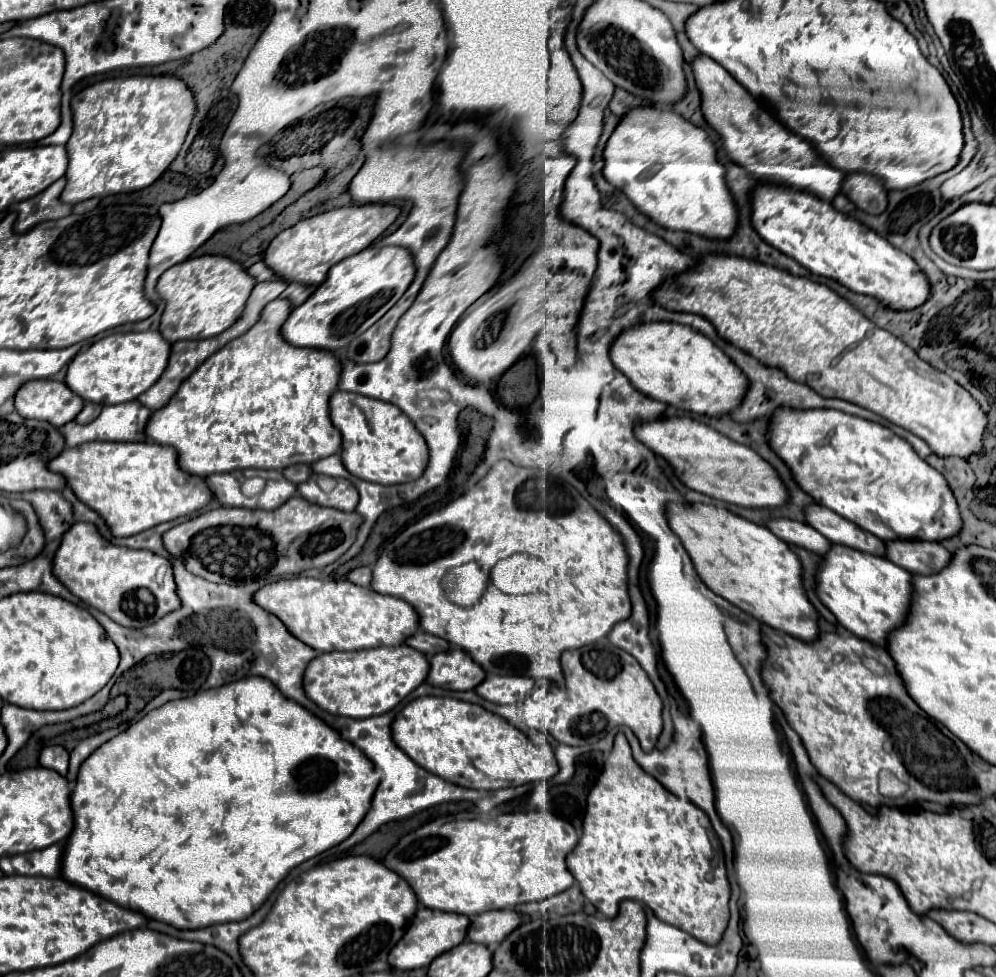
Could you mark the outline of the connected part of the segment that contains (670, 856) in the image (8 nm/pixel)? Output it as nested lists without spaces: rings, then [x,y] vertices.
[[[619,732],[613,750],[603,762],[603,770],[587,796],[587,810],[583,816],[583,834],[577,834],[577,846],[567,856],[567,870],[573,874],[581,894],[607,918],[617,914],[621,900],[637,900],[653,910],[653,914],[691,934],[703,944],[717,944],[729,922],[729,882],[719,838],[707,814],[667,792],[653,776],[641,770],[633,760],[627,738]]]

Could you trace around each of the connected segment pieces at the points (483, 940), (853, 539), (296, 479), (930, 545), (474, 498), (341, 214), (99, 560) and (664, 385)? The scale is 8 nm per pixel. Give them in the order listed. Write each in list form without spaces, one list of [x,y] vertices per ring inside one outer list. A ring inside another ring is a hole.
[[[493,910],[493,912],[483,912],[477,918],[471,920],[469,930],[467,930],[467,940],[475,944],[485,944],[487,948],[495,948],[513,926],[521,924],[521,916],[513,910]]]
[[[813,504],[813,506],[805,506],[803,514],[805,514],[805,522],[817,532],[821,532],[833,544],[843,544],[861,552],[883,556],[883,540],[861,530],[857,524],[841,518],[833,510]]]
[[[293,464],[293,466],[289,466],[289,468],[283,470],[283,476],[289,482],[293,482],[293,484],[301,484],[301,482],[305,482],[311,476],[311,470],[305,464]]]
[[[887,540],[885,558],[909,570],[911,574],[935,574],[949,562],[949,550],[937,542],[923,540]]]
[[[507,460],[493,464],[485,478],[463,492],[457,500],[409,524],[391,542],[387,542],[379,550],[379,558],[373,566],[371,588],[409,602],[419,616],[421,630],[445,638],[449,644],[465,650],[487,674],[549,678],[553,682],[563,682],[559,666],[559,656],[563,650],[581,648],[607,636],[617,620],[621,622],[631,614],[631,602],[627,596],[627,558],[621,536],[581,494],[577,494],[573,486],[567,486],[541,468],[519,468]],[[481,560],[501,562],[493,566],[489,574],[489,570],[479,566]],[[541,560],[548,562],[548,576],[543,577]]]
[[[365,204],[335,208],[299,224],[283,230],[267,248],[265,264],[285,282],[299,282],[305,286],[319,286],[325,282],[327,272],[337,262],[365,250],[373,240],[377,240],[399,216],[395,204]]]
[[[75,522],[63,534],[53,556],[53,576],[79,600],[127,628],[149,626],[179,606],[173,570],[167,558],[149,550],[115,546],[101,538],[95,526],[87,522]]]
[[[641,322],[639,326],[625,328],[621,336],[617,336],[611,344],[611,360],[617,370],[621,370],[631,384],[649,398],[657,398],[661,402],[673,404],[681,410],[691,410],[697,414],[729,414],[733,406],[741,402],[741,394],[745,394],[745,378],[741,378],[741,370],[733,366],[725,352],[721,352],[705,334],[677,322]]]

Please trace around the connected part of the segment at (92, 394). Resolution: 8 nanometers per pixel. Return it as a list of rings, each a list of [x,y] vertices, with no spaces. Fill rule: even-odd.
[[[157,330],[109,334],[91,344],[85,352],[79,352],[73,362],[69,362],[65,384],[85,402],[95,402],[101,406],[123,404],[149,390],[163,374],[167,360],[169,342],[165,342]]]

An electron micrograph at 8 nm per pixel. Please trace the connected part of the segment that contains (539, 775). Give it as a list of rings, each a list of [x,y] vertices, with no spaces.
[[[449,696],[411,700],[393,720],[393,742],[421,768],[471,790],[499,790],[535,780],[551,780],[557,760],[551,746],[535,746],[523,732],[493,712]]]

